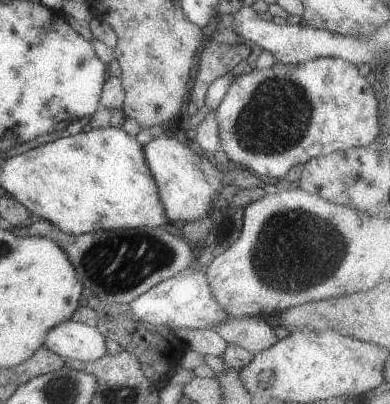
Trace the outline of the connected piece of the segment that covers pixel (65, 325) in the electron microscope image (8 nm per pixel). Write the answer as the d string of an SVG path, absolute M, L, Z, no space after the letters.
M70 319L50 328L43 346L65 359L94 361L106 353L105 337L96 327Z

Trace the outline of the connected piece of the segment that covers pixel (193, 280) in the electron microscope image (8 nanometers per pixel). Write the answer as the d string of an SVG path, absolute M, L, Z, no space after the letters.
M201 265L185 268L171 278L154 284L149 290L134 298L127 308L136 321L151 326L163 325L170 330L209 329L213 325L221 324L227 315L212 297Z

